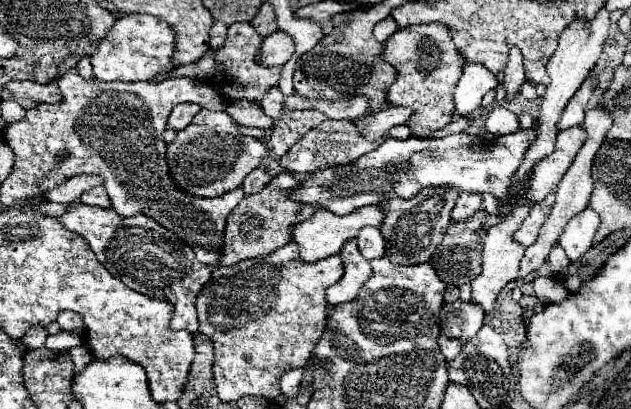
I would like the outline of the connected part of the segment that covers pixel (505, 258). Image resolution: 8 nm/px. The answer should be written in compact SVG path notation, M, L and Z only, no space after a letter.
M523 203L523 205L513 205L513 207L507 207L507 215L503 217L503 221L499 225L493 225L489 231L487 231L487 237L485 237L485 249L483 249L483 271L477 279L471 281L471 303L477 303L483 307L483 311L489 315L493 311L493 305L495 305L495 299L497 295L503 291L503 287L511 281L517 279L517 273L519 273L519 261L525 253L525 247L523 245L517 245L513 241L513 233L515 229L521 225L521 221L529 215L529 209L531 205L529 203Z

